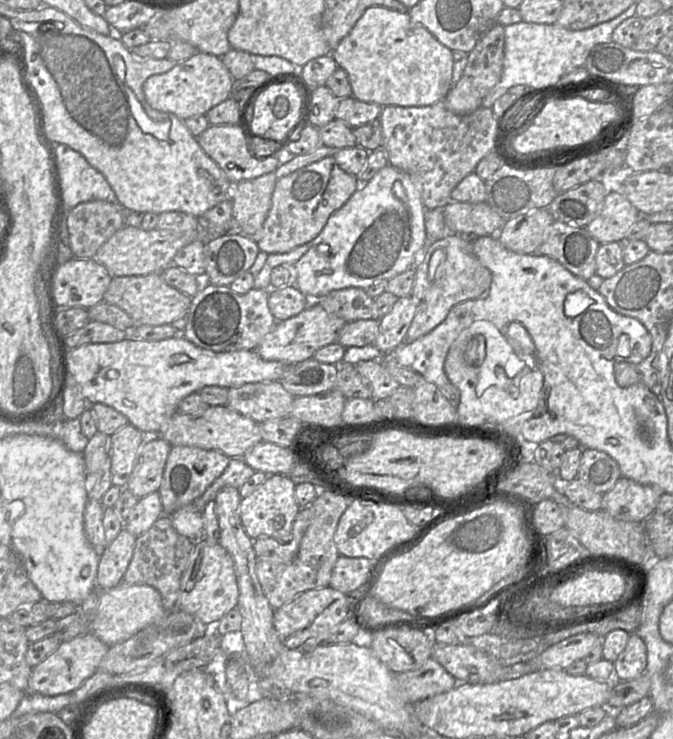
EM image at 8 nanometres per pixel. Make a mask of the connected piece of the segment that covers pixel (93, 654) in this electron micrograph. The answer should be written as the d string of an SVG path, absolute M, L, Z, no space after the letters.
M91 632L61 642L55 652L32 668L28 691L26 692L38 693L44 696L57 696L75 691L99 669L100 662L108 649L109 647Z

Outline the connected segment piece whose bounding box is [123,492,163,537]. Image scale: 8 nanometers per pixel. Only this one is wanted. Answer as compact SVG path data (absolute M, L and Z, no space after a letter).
M153 492L138 500L131 510L123 528L135 537L145 533L163 514L158 492Z

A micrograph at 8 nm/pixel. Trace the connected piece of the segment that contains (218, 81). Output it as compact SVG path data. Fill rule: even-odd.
M198 51L189 59L177 63L168 72L150 76L143 84L143 91L147 103L153 109L186 120L206 115L211 108L231 97L235 90L234 82L221 57Z

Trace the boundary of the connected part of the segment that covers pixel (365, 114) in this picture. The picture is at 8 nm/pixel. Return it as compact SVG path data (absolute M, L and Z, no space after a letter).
M353 96L345 97L338 101L335 118L352 128L356 128L374 119L379 119L383 107L378 104L360 101Z

